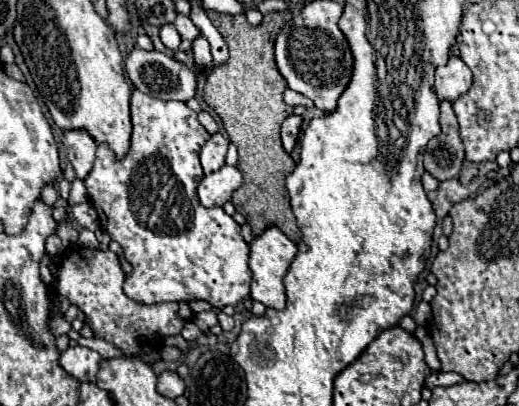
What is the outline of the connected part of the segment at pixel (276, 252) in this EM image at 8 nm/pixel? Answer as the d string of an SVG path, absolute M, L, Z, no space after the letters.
M269 226L263 234L255 236L251 242L251 272L253 272L253 282L251 282L251 298L263 302L269 308L283 310L285 308L285 288L283 288L283 276L291 264L291 260L297 254L295 242L291 242L277 226Z

